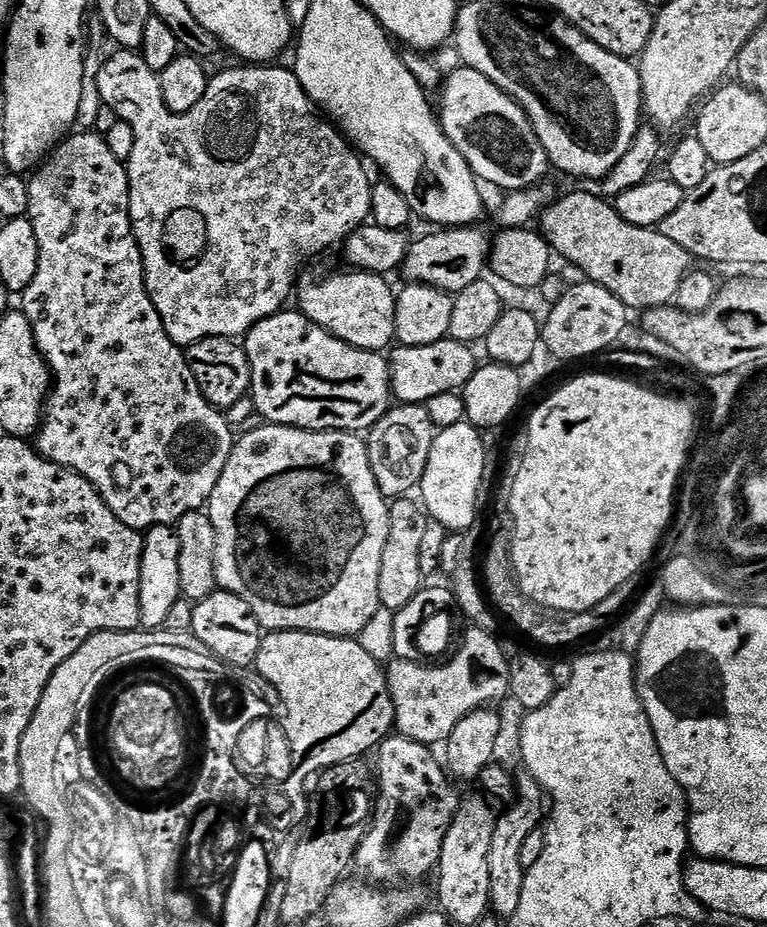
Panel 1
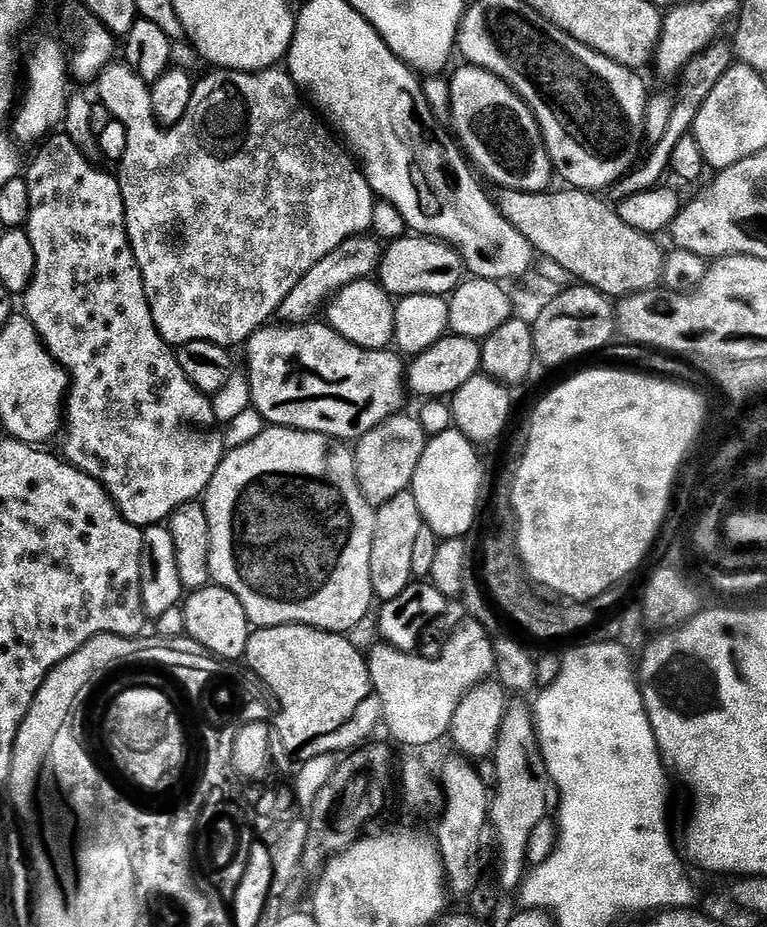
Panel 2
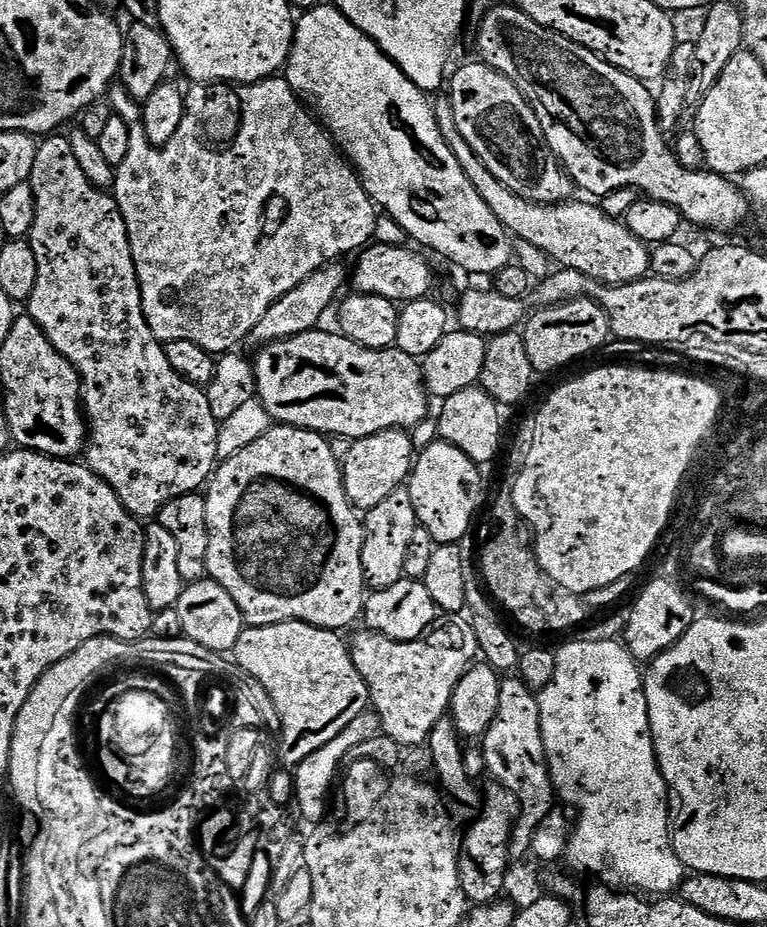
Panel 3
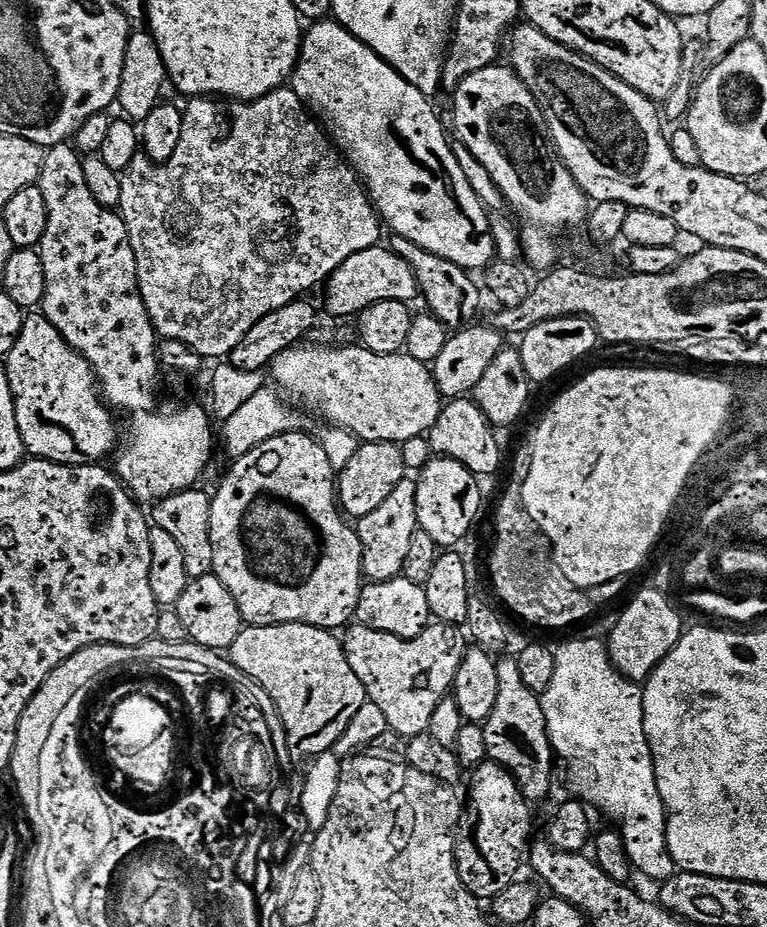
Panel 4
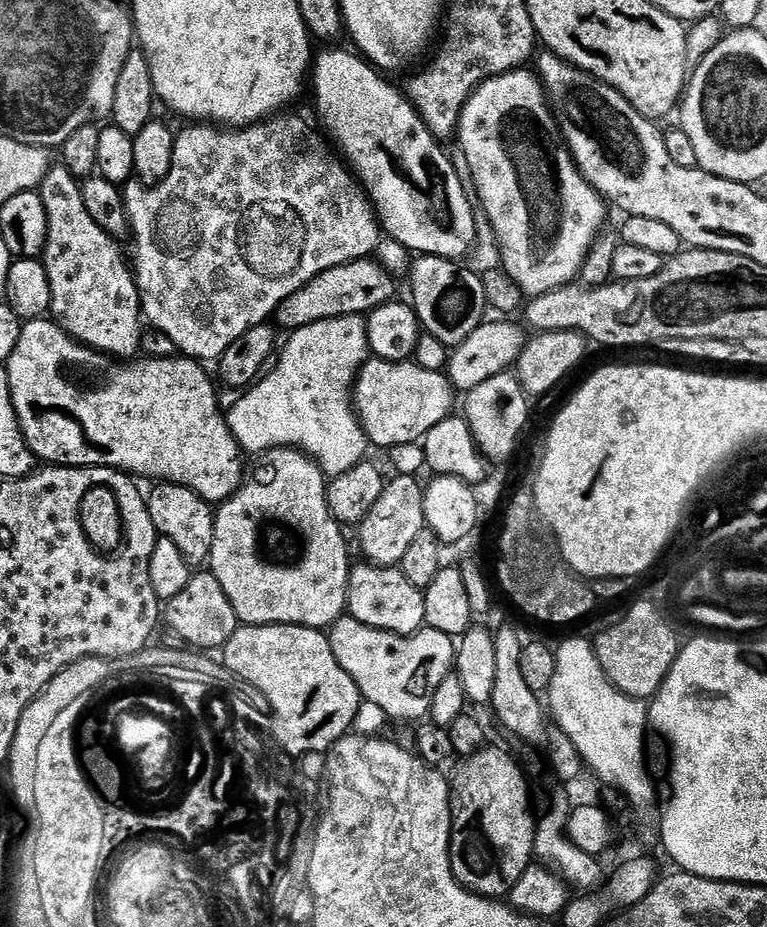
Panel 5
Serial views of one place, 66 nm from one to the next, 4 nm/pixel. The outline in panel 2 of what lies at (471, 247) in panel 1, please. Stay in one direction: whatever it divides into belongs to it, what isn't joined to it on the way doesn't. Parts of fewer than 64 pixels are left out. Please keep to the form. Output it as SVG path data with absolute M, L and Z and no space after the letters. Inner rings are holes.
M408 234L403 239L393 240L387 245L380 259L378 283L389 296L403 298L405 296L442 296L451 297L459 284L466 279L466 265L460 252L443 240L433 240L419 234Z

